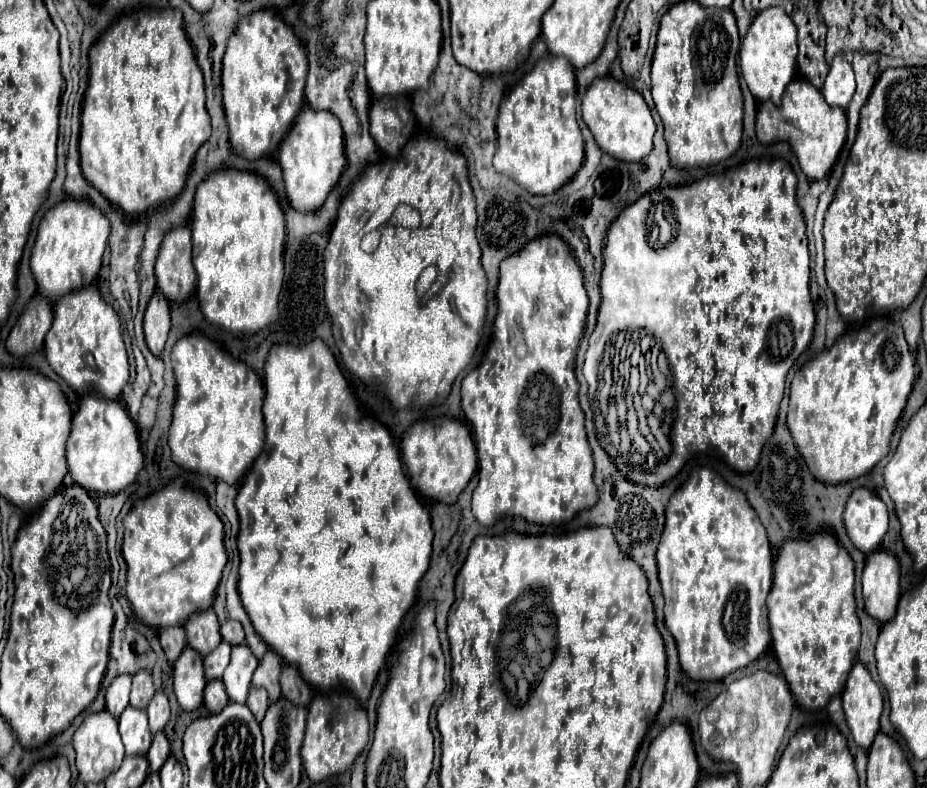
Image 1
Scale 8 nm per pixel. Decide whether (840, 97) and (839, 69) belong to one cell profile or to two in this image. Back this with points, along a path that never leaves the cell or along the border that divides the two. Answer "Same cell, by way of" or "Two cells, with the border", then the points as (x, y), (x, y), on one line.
Same cell, by way of (840, 98), (831, 84)

